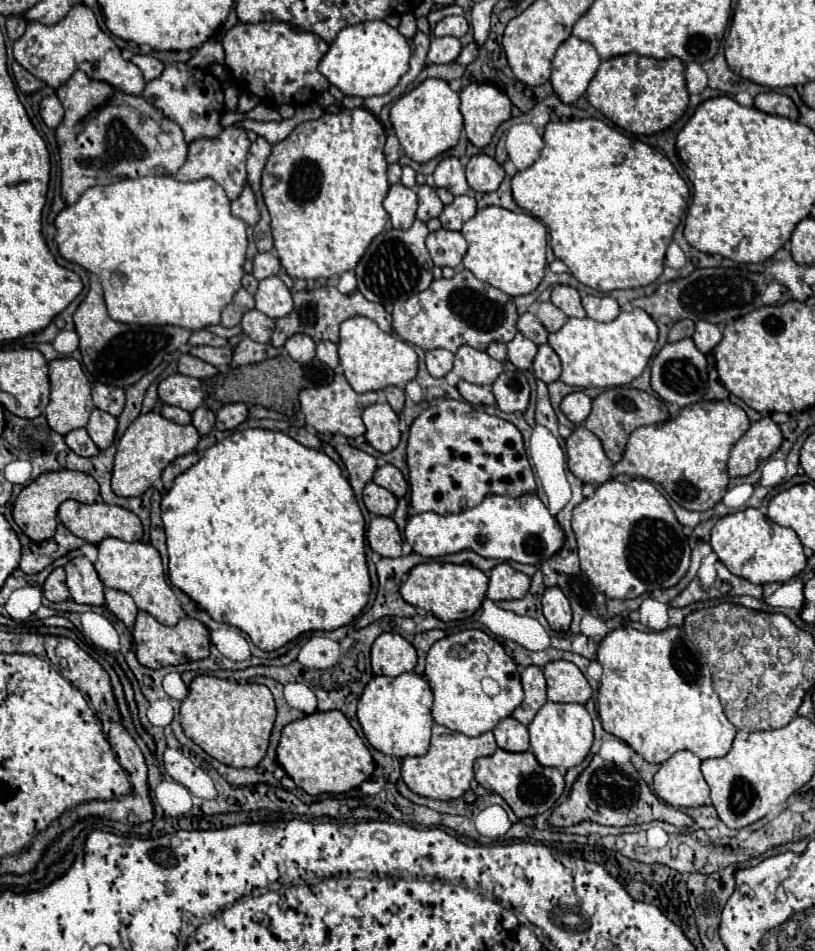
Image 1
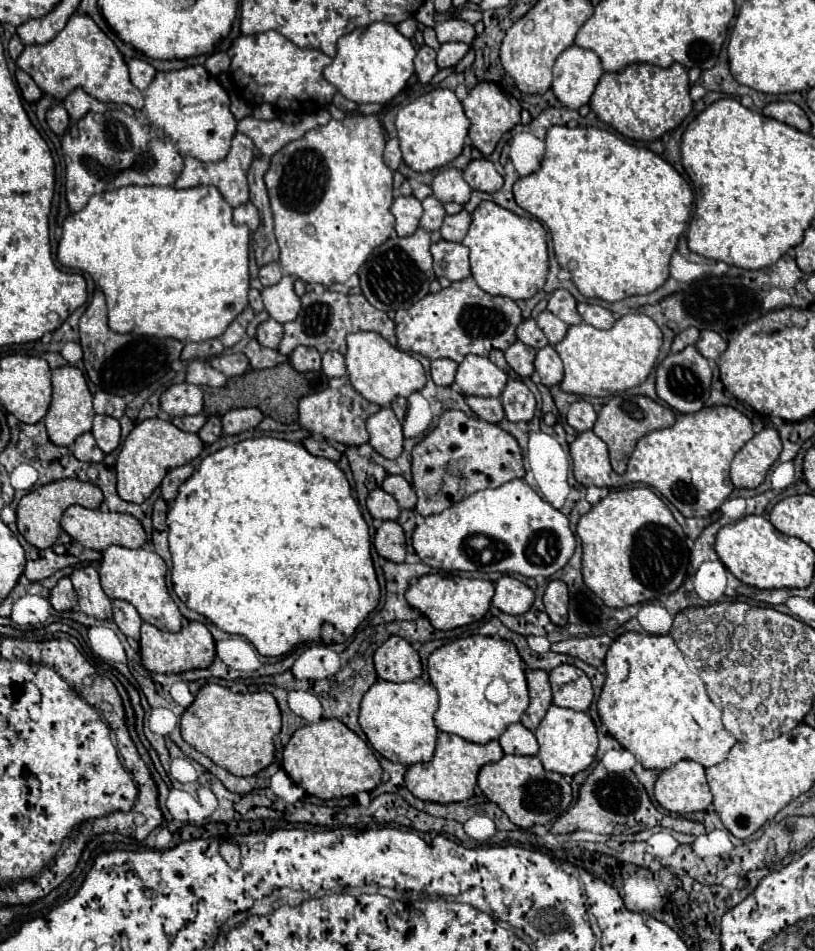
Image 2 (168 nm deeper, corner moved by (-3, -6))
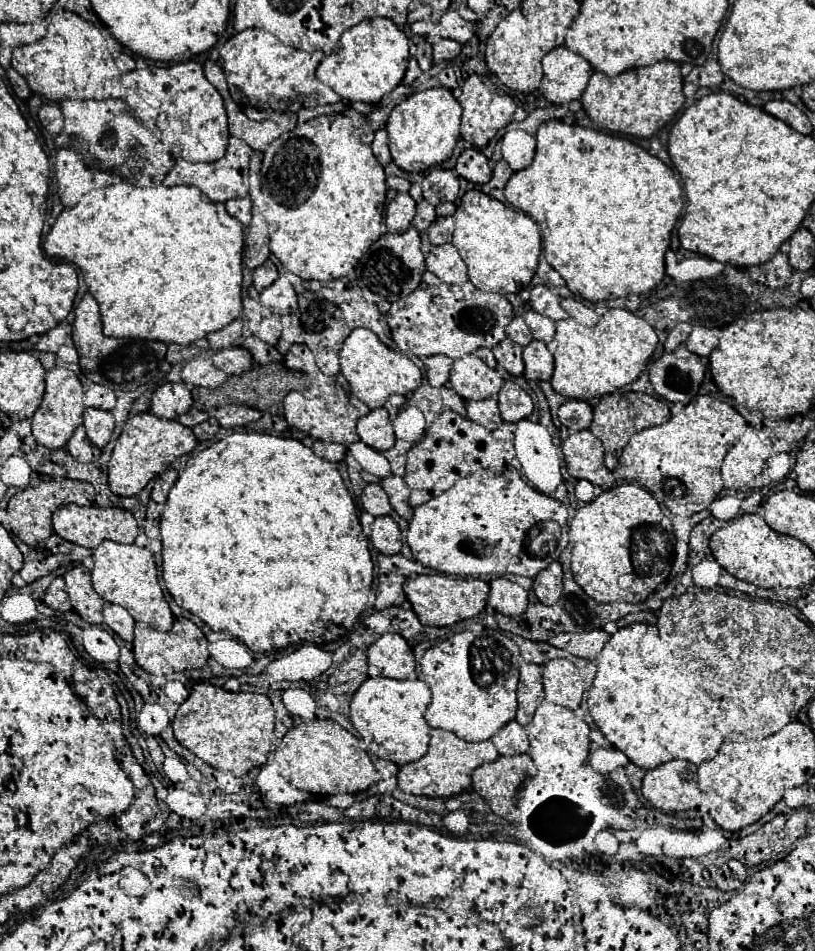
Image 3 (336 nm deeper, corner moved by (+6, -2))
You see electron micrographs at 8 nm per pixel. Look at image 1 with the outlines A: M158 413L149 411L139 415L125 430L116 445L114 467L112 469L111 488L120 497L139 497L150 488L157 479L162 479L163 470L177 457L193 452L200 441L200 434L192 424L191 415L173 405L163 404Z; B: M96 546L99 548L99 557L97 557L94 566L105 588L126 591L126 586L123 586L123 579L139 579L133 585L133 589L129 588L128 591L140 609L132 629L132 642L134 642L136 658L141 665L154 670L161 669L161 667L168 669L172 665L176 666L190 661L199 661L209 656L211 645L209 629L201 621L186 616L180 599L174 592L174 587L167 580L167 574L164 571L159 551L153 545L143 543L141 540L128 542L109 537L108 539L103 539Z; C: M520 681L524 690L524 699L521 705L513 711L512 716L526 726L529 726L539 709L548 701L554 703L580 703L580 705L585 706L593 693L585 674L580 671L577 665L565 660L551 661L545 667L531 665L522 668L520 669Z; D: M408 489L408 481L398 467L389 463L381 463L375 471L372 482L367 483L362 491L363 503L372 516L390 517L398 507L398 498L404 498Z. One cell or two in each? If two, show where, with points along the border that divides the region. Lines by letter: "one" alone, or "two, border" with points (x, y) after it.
A: two, border (158, 413), (177, 423), (191, 424)
B: two, border (139, 610), (145, 610), (161, 623), (167, 625), (174, 624), (185, 616)
C: two, border (542, 667), (545, 684), (548, 700)
D: two, border (372, 482), (387, 488), (397, 498)

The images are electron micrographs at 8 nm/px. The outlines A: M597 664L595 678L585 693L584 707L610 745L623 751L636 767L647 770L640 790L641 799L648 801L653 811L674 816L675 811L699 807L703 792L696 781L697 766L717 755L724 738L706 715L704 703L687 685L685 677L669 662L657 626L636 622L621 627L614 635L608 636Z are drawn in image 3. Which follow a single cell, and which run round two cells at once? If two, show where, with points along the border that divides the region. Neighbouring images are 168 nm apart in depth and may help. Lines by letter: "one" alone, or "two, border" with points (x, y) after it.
A: two, border (696, 766), (685, 758), (673, 758), (647, 770)

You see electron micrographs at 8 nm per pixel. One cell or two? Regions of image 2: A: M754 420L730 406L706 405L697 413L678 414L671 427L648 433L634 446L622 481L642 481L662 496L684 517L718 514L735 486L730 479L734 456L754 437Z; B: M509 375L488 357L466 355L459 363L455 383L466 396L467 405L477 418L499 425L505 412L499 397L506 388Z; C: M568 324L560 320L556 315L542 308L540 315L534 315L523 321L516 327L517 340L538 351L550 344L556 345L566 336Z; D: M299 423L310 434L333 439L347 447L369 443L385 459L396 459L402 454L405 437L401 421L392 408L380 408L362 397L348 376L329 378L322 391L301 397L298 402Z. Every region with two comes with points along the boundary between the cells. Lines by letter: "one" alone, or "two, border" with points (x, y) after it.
A: one
B: two, border (466, 398), (469, 395), (494, 396), (498, 398)
C: two, border (534, 316), (535, 323), (549, 343)
D: two, border (381, 408), (365, 421), (369, 442)

